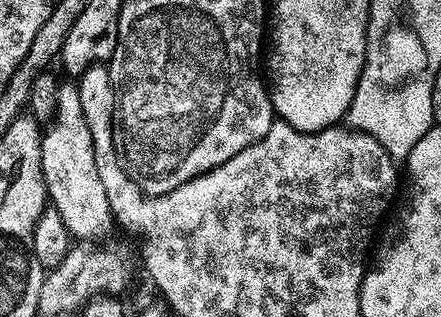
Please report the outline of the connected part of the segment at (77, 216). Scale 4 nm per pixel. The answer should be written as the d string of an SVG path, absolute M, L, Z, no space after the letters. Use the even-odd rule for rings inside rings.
M60 83L59 109L50 125L43 132L41 164L47 187L50 207L61 214L72 237L79 242L99 242L113 229L113 217L109 210L109 197L97 174L97 162L93 162L93 134L89 134L89 122L85 122L85 110L81 110L79 90L74 83Z

